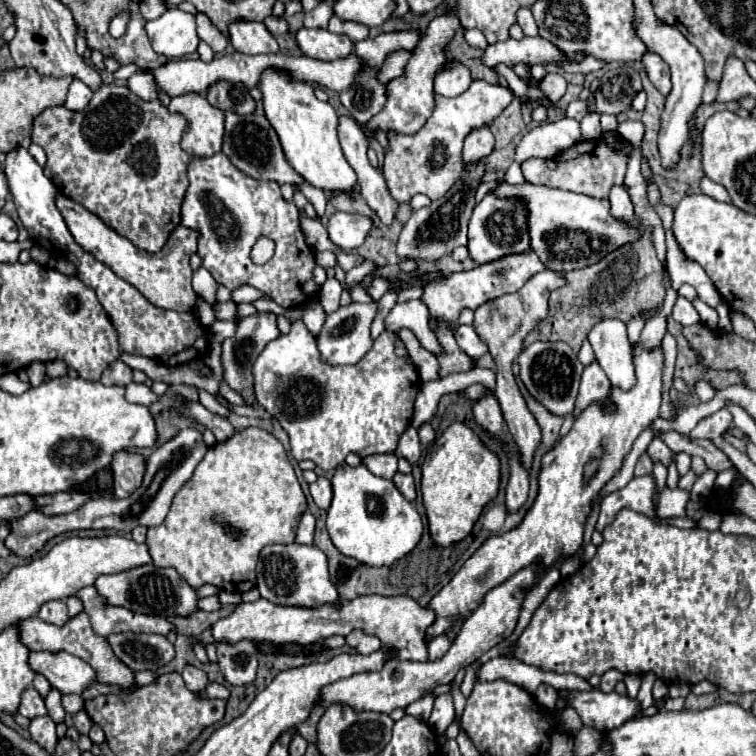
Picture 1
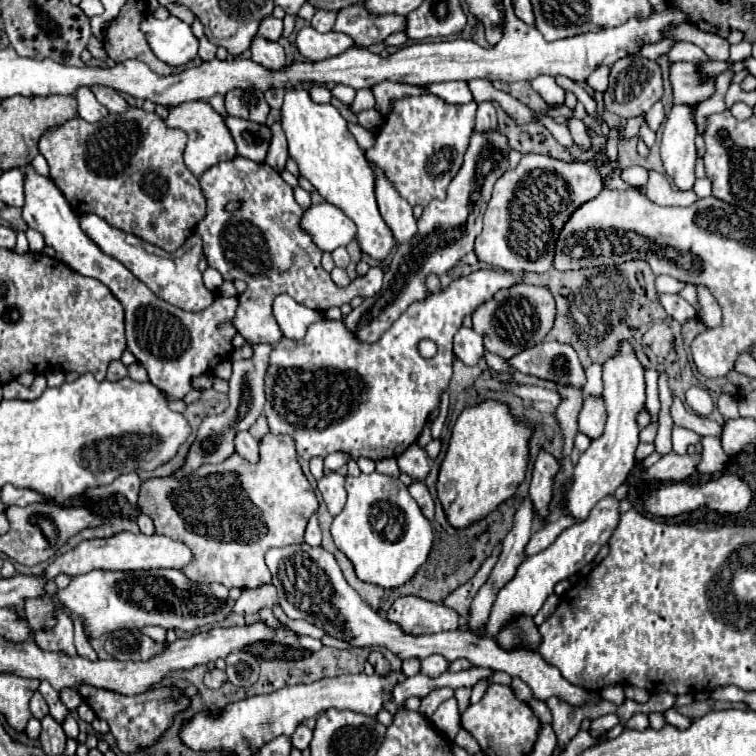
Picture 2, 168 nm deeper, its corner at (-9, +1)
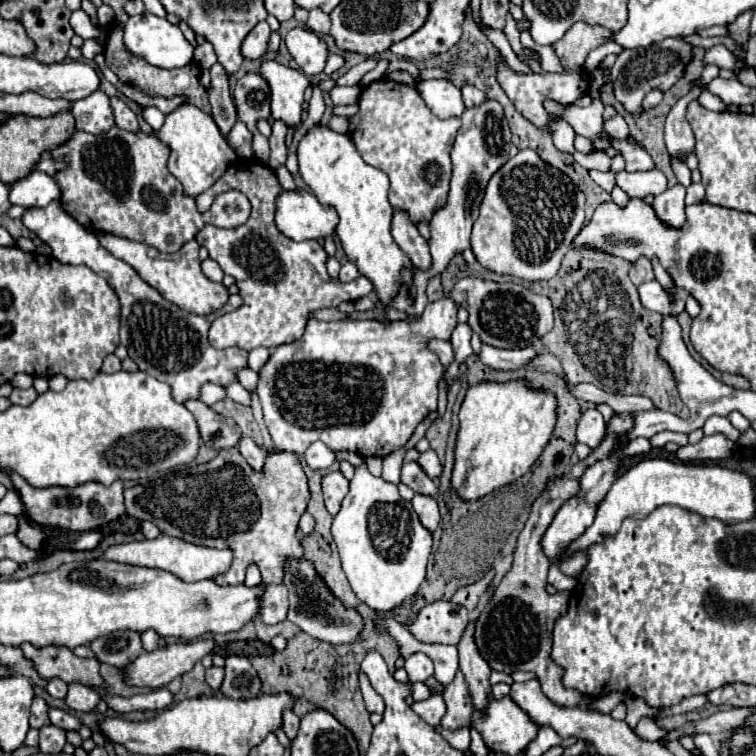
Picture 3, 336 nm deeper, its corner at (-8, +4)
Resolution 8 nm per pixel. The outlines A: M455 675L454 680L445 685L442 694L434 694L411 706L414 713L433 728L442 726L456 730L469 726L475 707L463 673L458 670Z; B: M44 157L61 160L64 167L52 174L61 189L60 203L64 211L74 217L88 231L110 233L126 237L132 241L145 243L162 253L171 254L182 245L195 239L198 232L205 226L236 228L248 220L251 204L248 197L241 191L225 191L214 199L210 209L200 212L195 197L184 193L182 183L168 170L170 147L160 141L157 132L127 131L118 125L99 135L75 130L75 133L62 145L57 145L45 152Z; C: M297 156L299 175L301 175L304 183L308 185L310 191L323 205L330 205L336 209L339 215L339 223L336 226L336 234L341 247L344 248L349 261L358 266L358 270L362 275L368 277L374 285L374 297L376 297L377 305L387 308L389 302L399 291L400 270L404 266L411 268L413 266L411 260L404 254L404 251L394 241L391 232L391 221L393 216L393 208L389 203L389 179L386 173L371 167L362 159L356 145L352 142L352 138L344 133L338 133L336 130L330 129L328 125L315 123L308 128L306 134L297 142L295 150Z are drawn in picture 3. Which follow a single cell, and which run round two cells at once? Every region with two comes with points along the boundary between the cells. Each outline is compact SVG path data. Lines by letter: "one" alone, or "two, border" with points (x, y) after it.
A: two, border (442, 694), (446, 712), (440, 721), (441, 725)
B: one
C: one

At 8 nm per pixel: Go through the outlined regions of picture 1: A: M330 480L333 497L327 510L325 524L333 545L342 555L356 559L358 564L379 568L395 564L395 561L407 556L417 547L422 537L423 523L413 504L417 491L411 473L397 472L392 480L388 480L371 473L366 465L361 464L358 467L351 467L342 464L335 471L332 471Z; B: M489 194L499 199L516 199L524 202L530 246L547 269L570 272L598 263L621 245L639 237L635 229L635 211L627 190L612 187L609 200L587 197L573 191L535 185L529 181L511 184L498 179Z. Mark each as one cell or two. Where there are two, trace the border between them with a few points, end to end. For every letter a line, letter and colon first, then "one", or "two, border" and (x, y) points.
A: two, border (390, 480), (395, 484), (397, 490), (412, 502)
B: two, border (609, 200), (610, 213), (614, 217), (627, 223), (633, 223)

